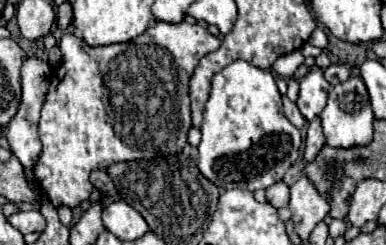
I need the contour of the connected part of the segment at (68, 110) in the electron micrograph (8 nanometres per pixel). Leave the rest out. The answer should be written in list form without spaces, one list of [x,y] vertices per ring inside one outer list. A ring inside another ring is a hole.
[[[154,22],[148,30],[124,44],[110,46],[88,46],[82,38],[74,34],[64,34],[60,40],[62,64],[52,72],[50,88],[46,94],[46,102],[42,106],[42,118],[38,122],[42,154],[34,168],[36,180],[40,182],[44,194],[54,206],[78,206],[82,200],[88,200],[92,192],[92,184],[88,180],[92,170],[106,168],[114,162],[154,158],[180,154],[188,144],[188,130],[192,128],[190,118],[190,100],[188,100],[188,82],[190,76],[200,62],[202,56],[214,52],[220,46],[220,40],[212,36],[200,24],[168,24]],[[82,68],[100,68],[100,92],[98,100],[82,102]]]

